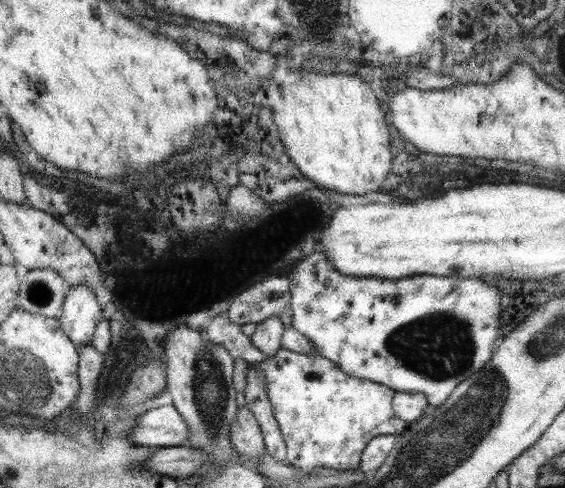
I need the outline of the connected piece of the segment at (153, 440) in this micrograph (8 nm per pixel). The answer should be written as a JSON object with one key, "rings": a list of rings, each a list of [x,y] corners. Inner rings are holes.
{"rings":[[[173,406],[145,412],[132,427],[128,438],[137,446],[174,447],[188,444],[188,426]]]}

